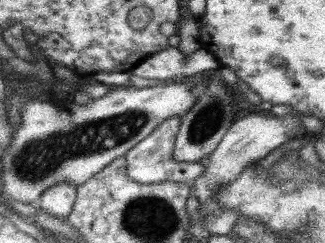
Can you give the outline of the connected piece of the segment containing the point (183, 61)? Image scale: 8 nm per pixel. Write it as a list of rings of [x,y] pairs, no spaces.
[[[169,45],[164,50],[148,54],[130,71],[142,78],[164,81],[214,70],[219,66],[218,60],[207,49],[200,48],[185,56],[178,47]]]

